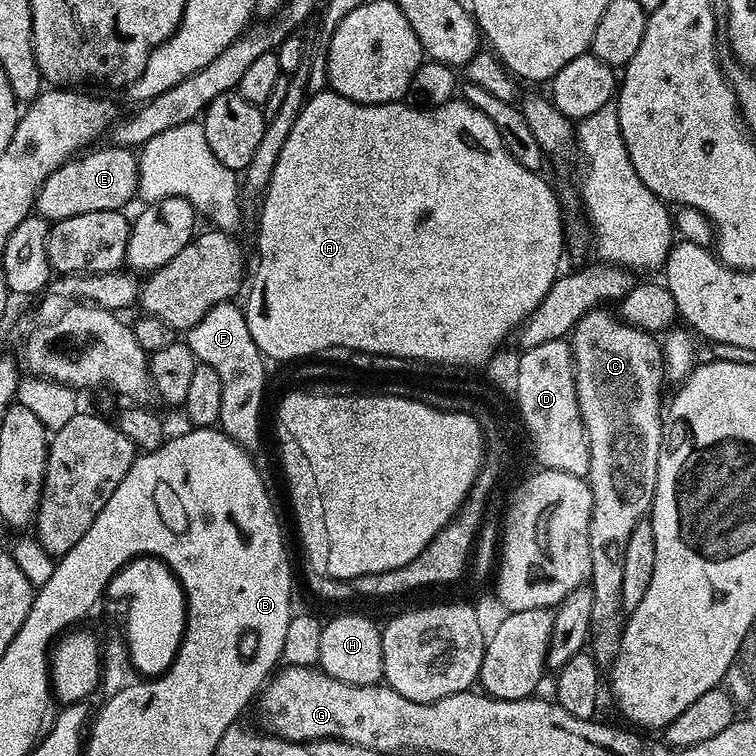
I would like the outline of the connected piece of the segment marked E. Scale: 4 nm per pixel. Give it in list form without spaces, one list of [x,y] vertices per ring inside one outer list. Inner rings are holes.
[[[107,147],[85,151],[54,170],[54,174],[46,178],[46,182],[40,187],[40,193],[36,195],[35,211],[45,220],[55,222],[98,210],[114,212],[123,209],[123,204],[130,203],[140,184],[137,153],[131,148]]]

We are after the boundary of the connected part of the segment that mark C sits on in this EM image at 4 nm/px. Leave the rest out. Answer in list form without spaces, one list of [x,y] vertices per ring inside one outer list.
[[[604,306],[591,308],[570,333],[572,365],[576,367],[576,397],[590,446],[590,470],[586,477],[592,491],[592,516],[586,521],[588,557],[592,567],[590,587],[594,594],[590,655],[600,666],[611,665],[624,633],[621,598],[626,542],[630,542],[630,530],[642,523],[652,506],[662,427],[660,395],[666,385],[664,353],[657,337],[628,324],[615,311],[607,312],[606,309]]]

